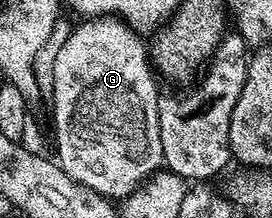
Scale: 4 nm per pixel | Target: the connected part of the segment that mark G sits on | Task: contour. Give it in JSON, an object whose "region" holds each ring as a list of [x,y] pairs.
{"region":[[[89,17],[78,23],[81,24],[62,41],[61,48],[58,49],[57,56],[53,59],[53,135],[57,138],[57,155],[55,154],[55,159],[77,183],[81,183],[95,193],[104,195],[110,201],[121,201],[144,183],[148,177],[162,170],[165,162],[163,145],[159,137],[158,80],[155,78],[155,71],[151,66],[146,44],[145,47],[141,44],[144,43],[142,36],[138,35],[136,31],[132,31],[122,19],[116,17]]]}

